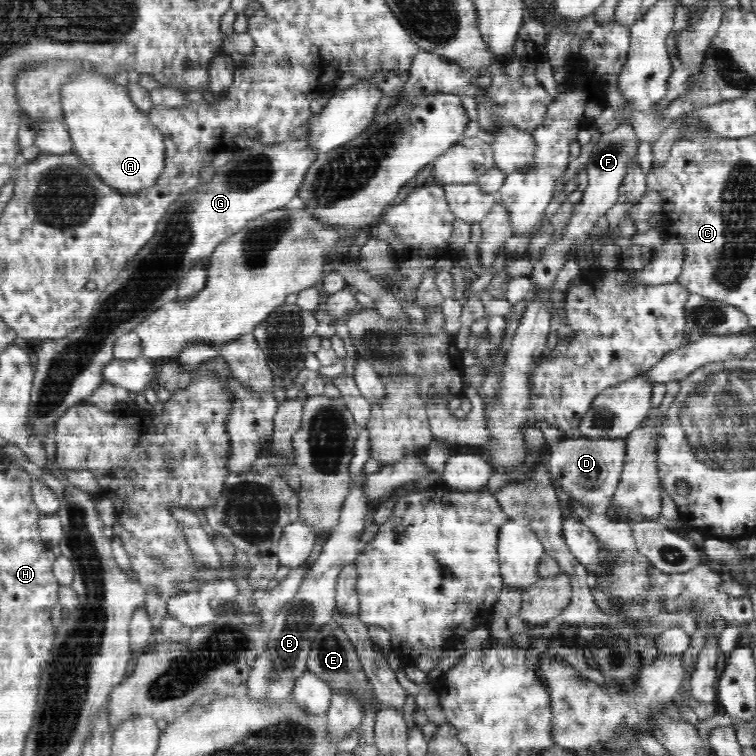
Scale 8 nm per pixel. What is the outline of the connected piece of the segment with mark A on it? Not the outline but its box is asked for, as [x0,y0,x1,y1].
[61,68,165,195]

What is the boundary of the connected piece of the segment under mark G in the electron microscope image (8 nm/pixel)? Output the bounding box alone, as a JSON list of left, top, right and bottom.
[28,140,319,436]

